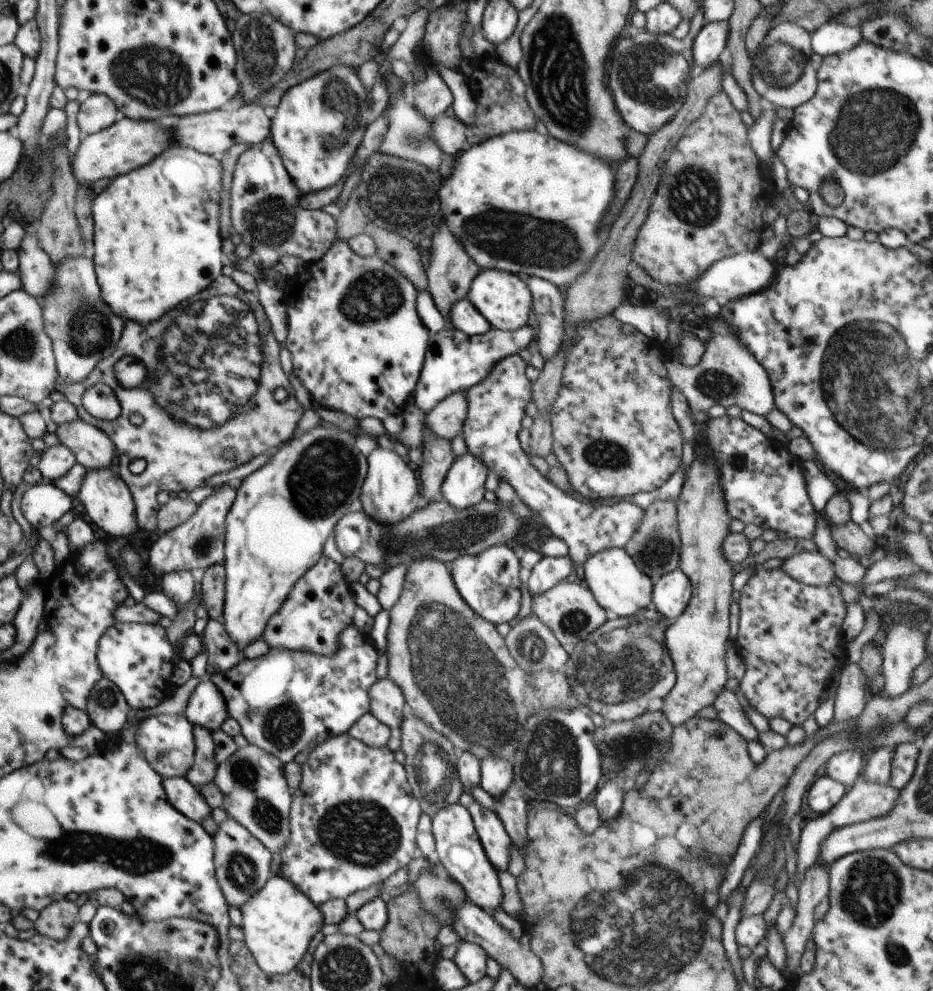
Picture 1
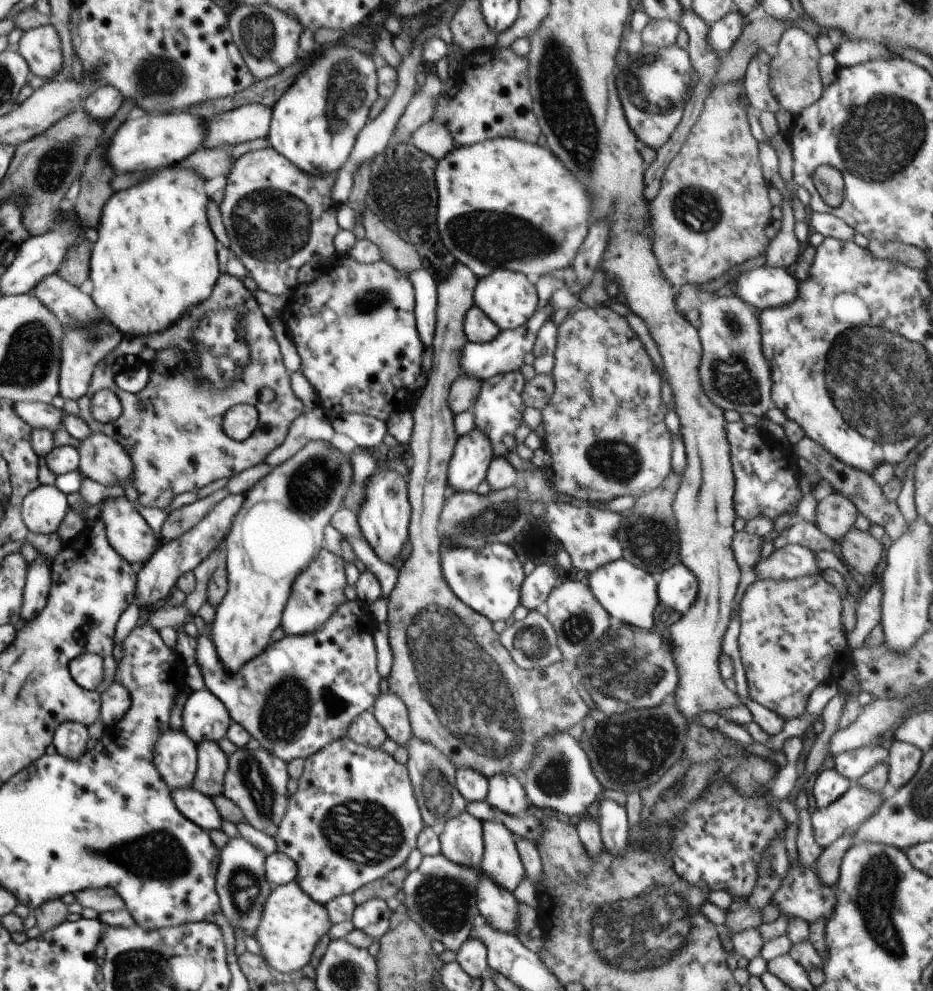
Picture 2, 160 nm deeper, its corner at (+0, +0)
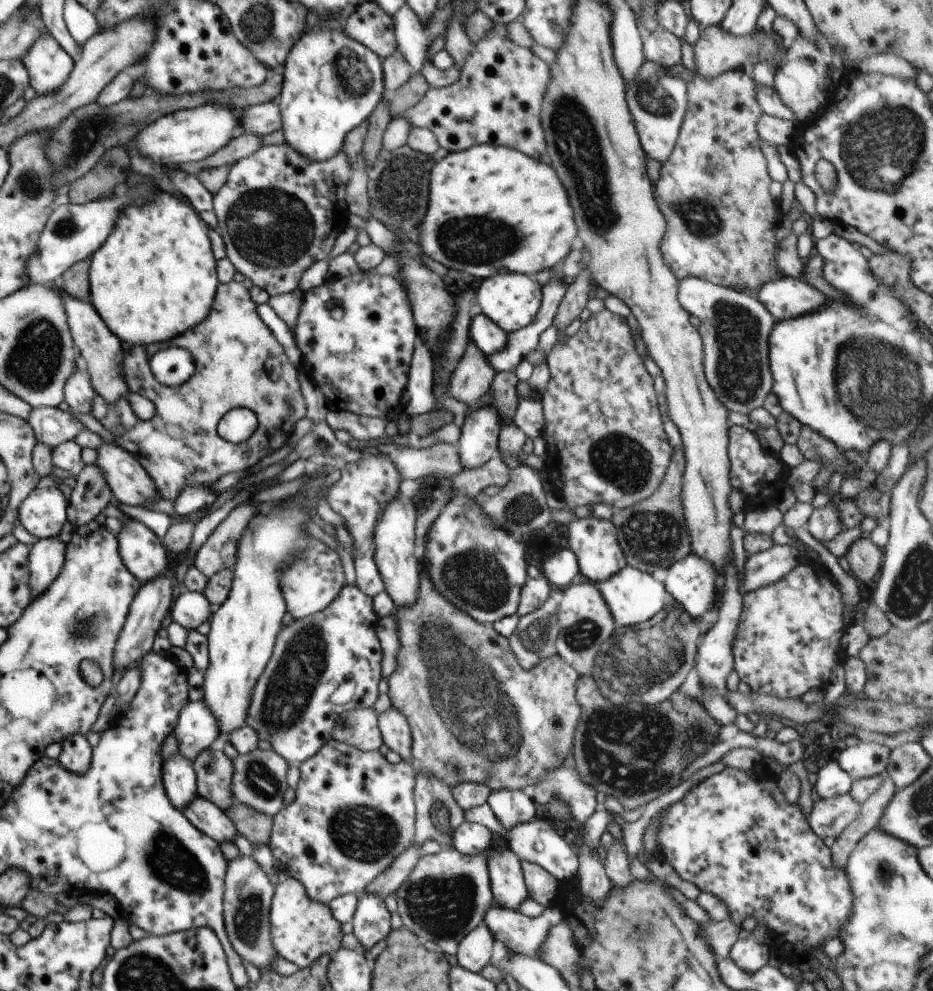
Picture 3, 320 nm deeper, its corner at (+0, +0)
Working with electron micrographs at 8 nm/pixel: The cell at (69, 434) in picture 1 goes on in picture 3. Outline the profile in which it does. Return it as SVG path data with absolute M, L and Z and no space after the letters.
M105 441L97 448L97 453L98 459L94 466L102 469L118 502L144 507L148 501L160 500L155 480L135 456Z

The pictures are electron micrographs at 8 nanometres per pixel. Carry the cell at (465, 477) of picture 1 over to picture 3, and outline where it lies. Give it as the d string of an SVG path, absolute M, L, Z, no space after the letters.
M491 403L465 416L457 443L462 469L482 466L498 454L500 429L501 416Z

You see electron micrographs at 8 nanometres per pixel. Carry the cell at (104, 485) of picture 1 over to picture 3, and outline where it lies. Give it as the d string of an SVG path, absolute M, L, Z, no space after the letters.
M126 522L119 533L119 555L124 566L142 583L165 576L168 556L163 542L143 523Z

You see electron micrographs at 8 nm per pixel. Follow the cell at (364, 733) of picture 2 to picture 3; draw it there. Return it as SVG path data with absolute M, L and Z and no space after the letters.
M373 707L347 710L336 719L331 738L362 752L378 751L383 738L376 711Z

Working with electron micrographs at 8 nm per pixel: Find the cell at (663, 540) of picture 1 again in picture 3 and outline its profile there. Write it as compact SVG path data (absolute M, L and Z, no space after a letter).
M683 447L673 449L671 460L667 466L664 478L658 490L647 499L637 502L625 509L618 509L611 520L617 530L620 548L622 548L626 562L631 567L648 574L654 574L659 568L669 569L676 561L686 558L691 553L691 536L687 529L682 504L682 477L685 471L685 452Z

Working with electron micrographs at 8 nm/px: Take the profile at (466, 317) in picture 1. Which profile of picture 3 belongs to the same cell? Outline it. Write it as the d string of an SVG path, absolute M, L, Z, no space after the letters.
M482 313L472 318L469 331L470 340L474 341L485 355L499 353L507 345L507 332Z

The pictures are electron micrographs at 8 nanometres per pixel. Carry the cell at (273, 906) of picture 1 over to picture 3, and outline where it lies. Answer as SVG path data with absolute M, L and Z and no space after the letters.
M284 877L275 886L269 912L271 939L278 955L294 962L301 969L310 966L317 958L330 955L331 958L342 949L343 933L328 905L313 901L307 896L304 885L295 878Z

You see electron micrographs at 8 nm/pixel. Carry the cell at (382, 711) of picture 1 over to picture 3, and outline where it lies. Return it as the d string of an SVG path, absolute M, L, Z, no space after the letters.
M394 707L378 715L378 726L383 738L383 743L397 752L401 760L405 761L411 755L411 728L407 718Z

